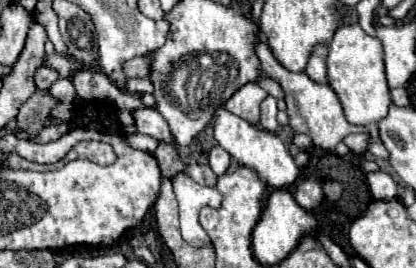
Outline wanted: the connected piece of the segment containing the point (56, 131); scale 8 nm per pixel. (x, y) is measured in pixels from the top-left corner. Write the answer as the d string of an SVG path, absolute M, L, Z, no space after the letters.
M60 123L60 125L48 125L48 127L44 127L44 129L36 135L36 143L48 143L48 141L54 141L54 139L62 137L66 131L68 131L68 125L66 125L66 123Z

